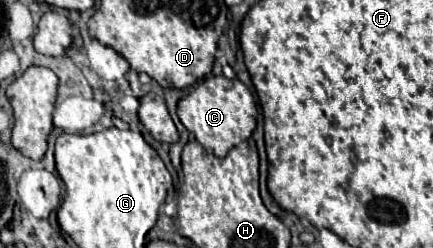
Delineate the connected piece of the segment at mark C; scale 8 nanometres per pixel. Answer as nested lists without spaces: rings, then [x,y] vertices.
[[[211,75],[199,81],[181,101],[177,115],[185,129],[189,131],[191,139],[197,139],[207,153],[215,157],[225,157],[229,149],[247,141],[255,129],[257,105],[251,91],[239,79],[227,79],[223,75]]]

